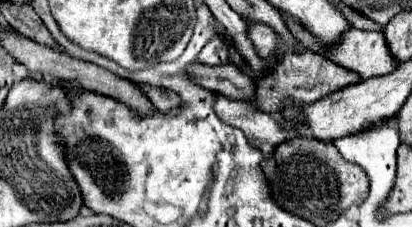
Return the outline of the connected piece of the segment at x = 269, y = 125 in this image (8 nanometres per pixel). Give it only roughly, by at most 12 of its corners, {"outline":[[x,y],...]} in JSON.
{"outline":[[216,94],[222,122],[242,130],[248,142],[270,154],[288,140],[272,114],[248,102]]}

